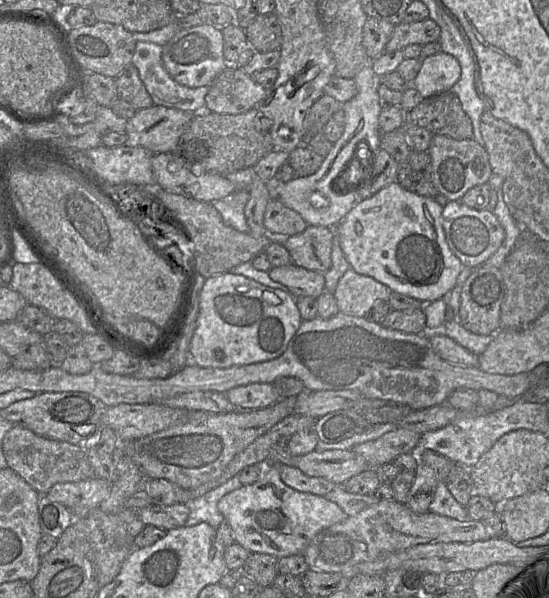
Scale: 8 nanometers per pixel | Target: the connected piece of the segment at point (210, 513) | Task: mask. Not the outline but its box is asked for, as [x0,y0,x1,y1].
[184,473,242,529]

